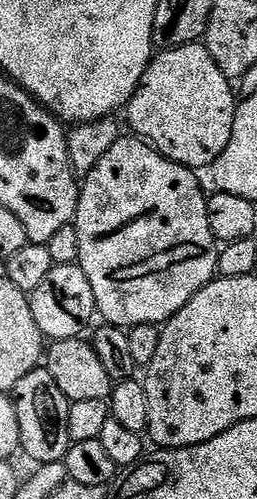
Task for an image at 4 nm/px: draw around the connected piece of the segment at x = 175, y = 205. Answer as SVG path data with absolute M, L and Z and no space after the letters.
M137 136L129 137L119 137L118 142L112 144L112 148L108 148L108 152L101 158L100 164L96 164L96 168L92 168L92 172L85 175L84 181L81 183L78 192L78 210L74 213L72 223L76 228L76 236L80 240L80 256L77 265L81 266L84 276L88 276L88 280L92 284L92 296L96 296L98 314L103 323L123 328L131 326L161 327L172 316L176 316L176 312L180 312L180 308L184 308L184 304L188 304L188 300L192 300L192 296L196 296L196 292L200 292L200 288L204 288L209 282L214 281L218 274L220 243L208 224L208 194L207 191L202 191L202 186L198 183L199 175L189 166L181 166L168 160L149 142L143 142Z

